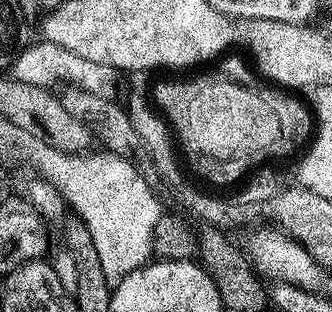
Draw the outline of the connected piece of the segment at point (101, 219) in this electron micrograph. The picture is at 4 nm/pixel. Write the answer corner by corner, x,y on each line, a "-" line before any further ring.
45,142
40,146
40,150
36,150
36,156
32,162
35,168
40,170
53,166
52,174
56,177
57,182
55,185
64,188
62,194
65,199
72,198
73,204
76,205
77,214
75,215
90,232
94,252
98,252
98,261
102,264
102,276
106,276
108,283
115,284
147,261
152,249
154,224
160,219
162,207
160,207
159,200
156,199
155,192
148,187
147,180
128,163
131,161
127,157
111,152
92,153
69,154

